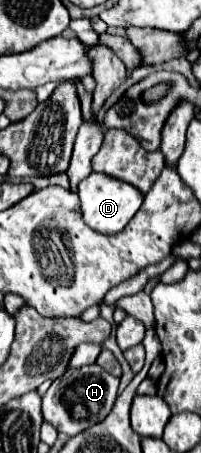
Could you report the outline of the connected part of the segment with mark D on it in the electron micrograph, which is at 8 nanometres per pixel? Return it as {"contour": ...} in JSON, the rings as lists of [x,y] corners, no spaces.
{"contour":[[[93,172],[79,184],[79,200],[81,200],[81,214],[87,226],[91,226],[101,234],[119,234],[139,210],[143,194],[137,192],[137,188],[133,188],[131,184],[125,184],[123,180],[113,180],[113,176]]]}

